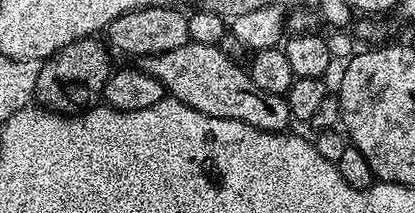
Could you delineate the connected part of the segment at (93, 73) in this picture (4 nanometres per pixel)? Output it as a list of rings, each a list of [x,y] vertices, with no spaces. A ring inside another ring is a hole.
[[[100,39],[72,40],[44,61],[35,93],[36,103],[40,107],[62,114],[80,114],[101,100],[101,91],[112,74],[114,65],[109,64],[110,49],[97,40]]]

